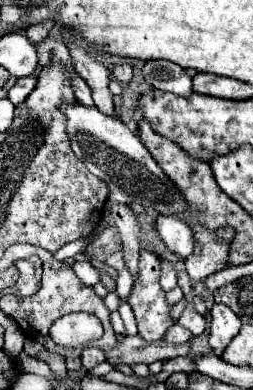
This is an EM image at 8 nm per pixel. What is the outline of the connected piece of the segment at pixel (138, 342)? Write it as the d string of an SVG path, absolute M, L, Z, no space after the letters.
M126 335L122 343L118 343L112 351L106 353L108 363L114 367L120 363L134 365L134 363L154 363L162 359L174 359L174 357L184 357L190 355L192 343L182 343L182 345L166 345L164 341L150 341L146 343L142 337Z

